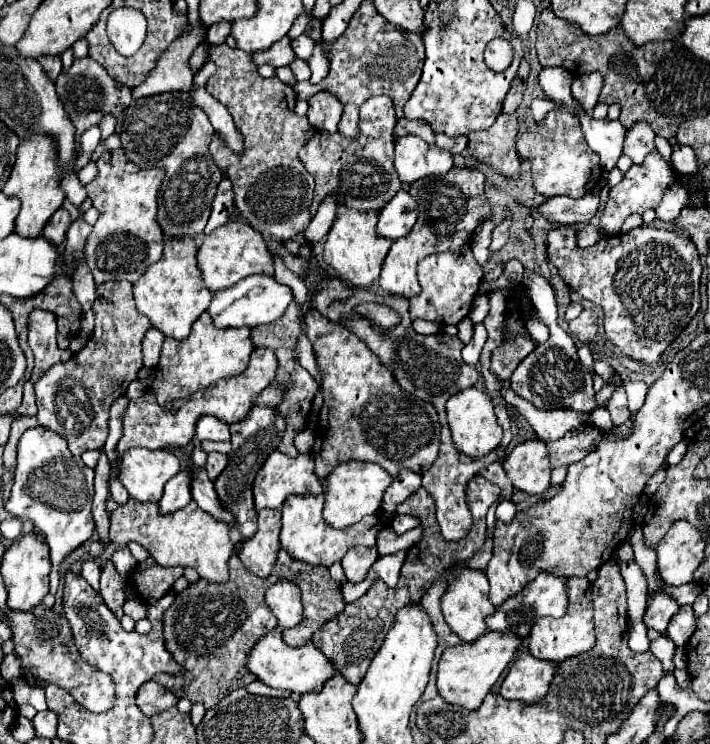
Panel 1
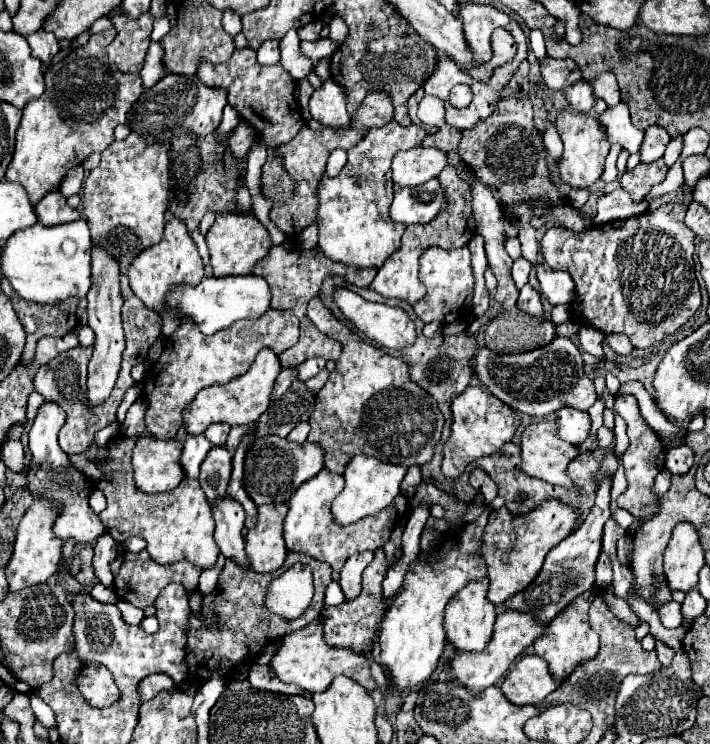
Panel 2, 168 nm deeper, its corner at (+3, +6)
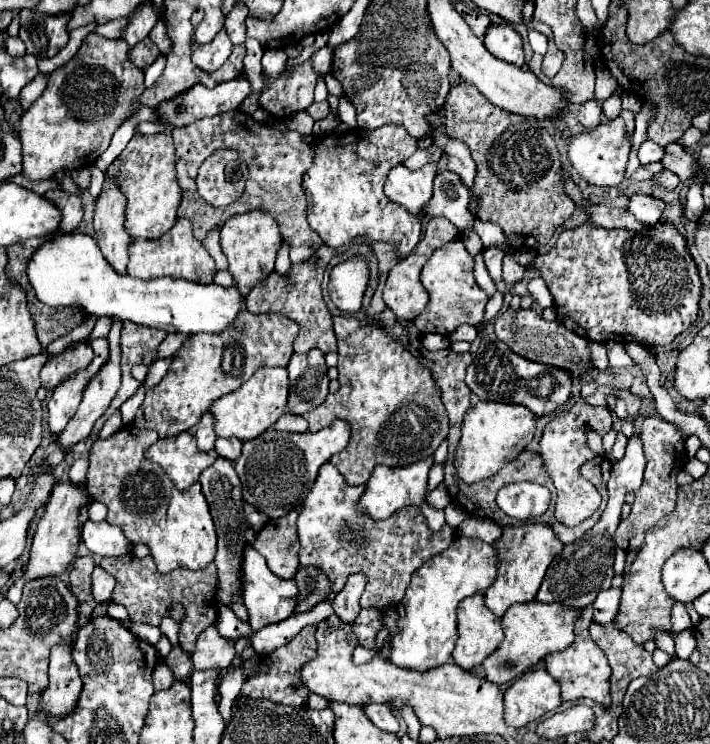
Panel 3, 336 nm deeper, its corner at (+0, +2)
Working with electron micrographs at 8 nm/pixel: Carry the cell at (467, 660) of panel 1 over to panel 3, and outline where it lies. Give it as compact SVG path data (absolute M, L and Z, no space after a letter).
M539 600L513 604L507 614L501 618L501 626L505 632L499 648L483 662L483 670L489 682L507 684L521 674L525 674L531 666L541 662L551 652L561 652L575 640L575 620L581 618L579 608L567 608L561 604L543 604Z

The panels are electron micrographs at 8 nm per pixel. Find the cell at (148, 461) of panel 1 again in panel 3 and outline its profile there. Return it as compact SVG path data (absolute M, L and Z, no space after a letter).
M183 432L175 438L163 438L147 450L151 462L165 468L167 476L175 482L179 490L187 490L199 480L199 474L213 464L217 452L199 452L195 444L195 434Z

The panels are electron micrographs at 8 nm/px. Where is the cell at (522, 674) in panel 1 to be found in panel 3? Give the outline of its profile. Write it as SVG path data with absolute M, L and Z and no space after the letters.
M539 668L523 674L505 690L505 722L523 728L561 704L559 684L547 670Z

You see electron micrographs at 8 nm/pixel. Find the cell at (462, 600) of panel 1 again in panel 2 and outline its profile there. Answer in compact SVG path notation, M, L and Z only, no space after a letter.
M470 580L450 602L446 604L446 616L444 616L444 630L448 640L464 652L480 652L486 648L490 636L492 636L492 626L496 620L496 606L486 598L488 590L488 580Z

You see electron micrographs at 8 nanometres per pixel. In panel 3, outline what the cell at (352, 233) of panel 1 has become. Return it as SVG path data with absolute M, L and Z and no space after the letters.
M395 124L375 130L353 128L323 136L319 148L315 148L313 166L303 174L303 190L309 200L309 226L331 248L339 248L357 236L365 236L371 242L395 242L401 256L411 254L421 236L421 220L411 216L401 204L391 202L383 192L383 184L389 170L409 158L415 150L417 140L411 138L403 126Z

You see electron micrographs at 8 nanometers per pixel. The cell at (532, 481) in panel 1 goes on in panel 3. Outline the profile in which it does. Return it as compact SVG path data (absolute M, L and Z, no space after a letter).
M587 380L583 384L581 390L581 398L565 412L565 414L557 414L545 428L543 438L539 442L539 452L545 460L547 472L551 474L551 480L557 488L557 506L555 506L555 518L565 524L565 526L577 526L579 522L587 520L601 504L601 496L597 492L597 488L587 482L585 478L581 478L579 468L587 462L593 460L595 454L591 452L591 448L587 446L587 432L595 430L599 436L605 436L611 430L611 414L607 408L595 408L589 406L585 402L587 396L591 396L597 390L597 382L595 380Z

